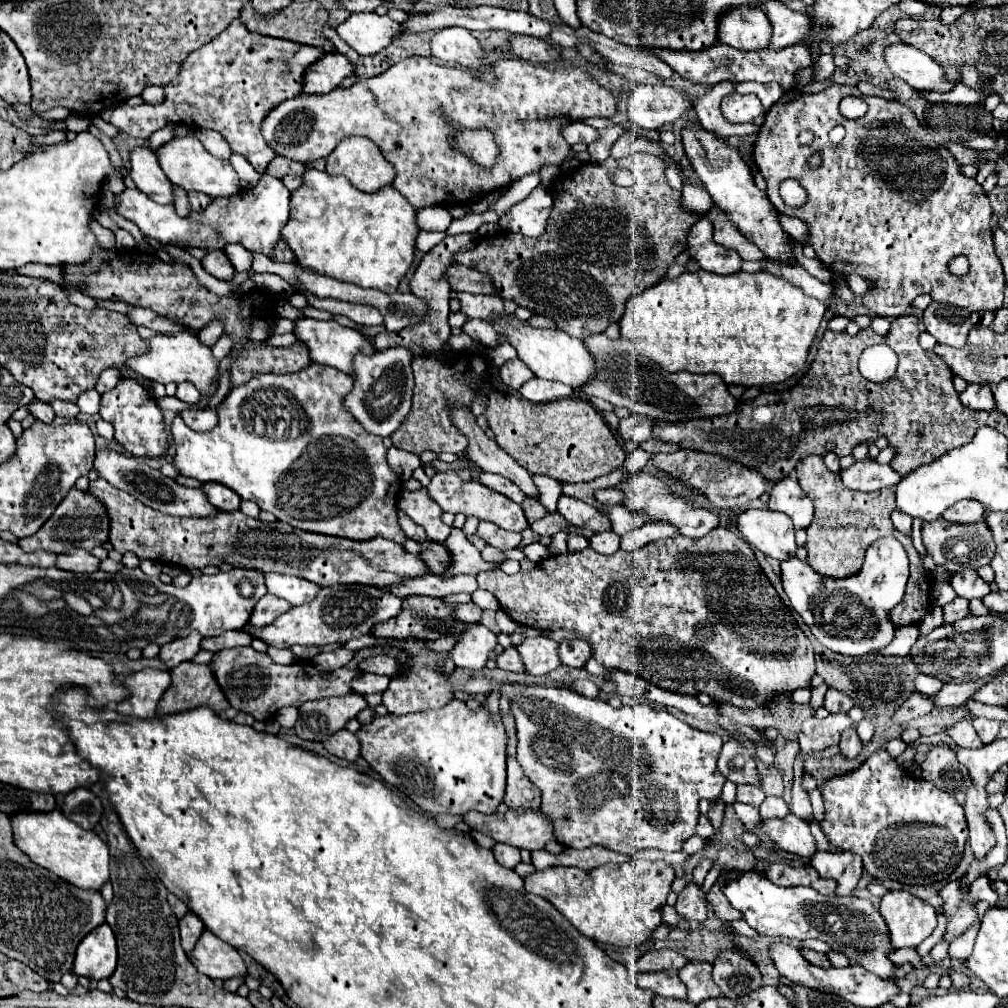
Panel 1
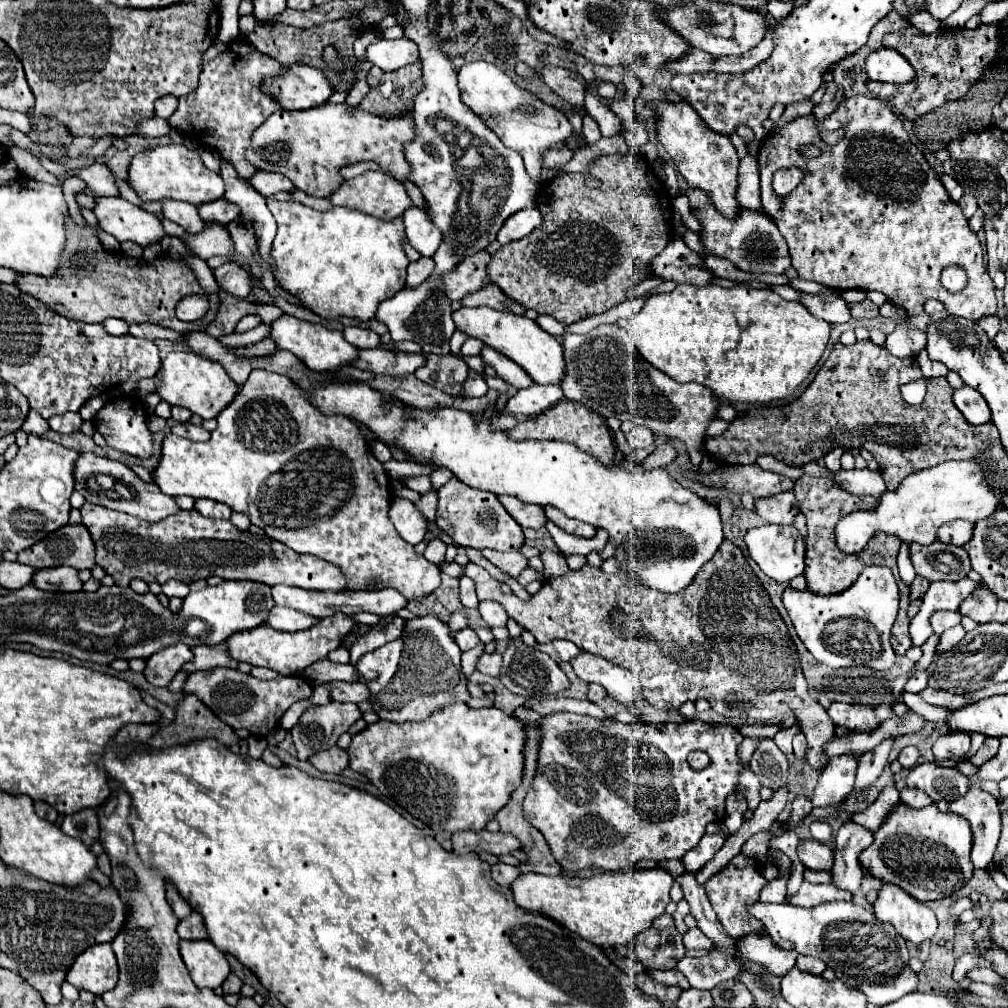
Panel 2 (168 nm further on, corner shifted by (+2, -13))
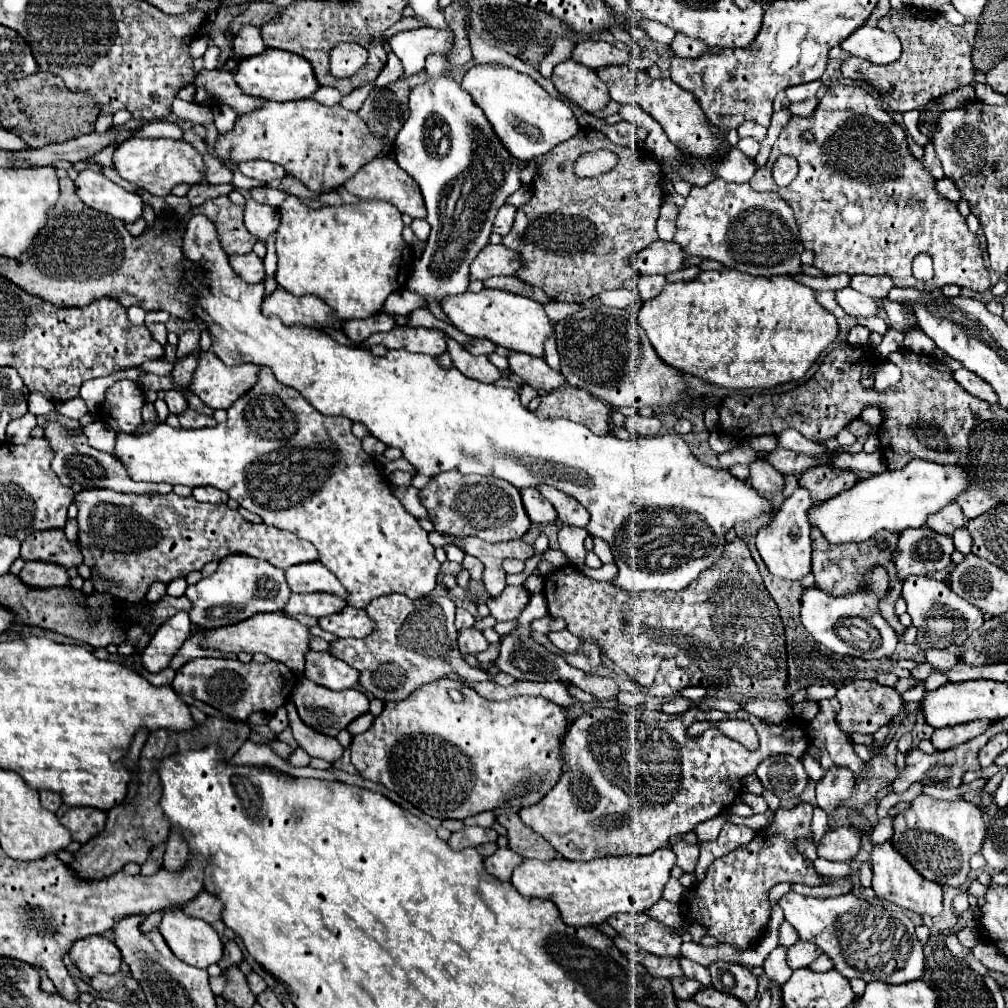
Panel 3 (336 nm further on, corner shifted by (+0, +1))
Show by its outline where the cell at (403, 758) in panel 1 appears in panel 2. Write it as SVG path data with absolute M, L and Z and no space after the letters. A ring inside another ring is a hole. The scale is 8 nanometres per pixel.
M449 702L449 706L441 706L441 710L433 712L433 716L429 716L425 722L395 724L379 720L369 724L363 732L353 736L347 754L351 770L367 776L383 796L397 802L435 832L479 832L521 786L525 768L525 738L525 722L505 714L499 708L475 710L469 708L467 702Z

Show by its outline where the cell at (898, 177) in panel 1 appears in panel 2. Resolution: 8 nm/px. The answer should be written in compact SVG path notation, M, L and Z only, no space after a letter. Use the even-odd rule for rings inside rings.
M851 96L841 102L837 110L819 124L819 128L815 126L813 116L793 120L775 136L769 134L763 140L759 150L759 172L761 208L769 218L773 218L773 222L777 222L785 236L793 268L799 272L799 278L813 280L835 290L857 286L861 290L883 292L891 304L905 308L909 318L919 316L929 298L941 300L949 314L969 320L979 320L997 312L995 286L983 264L983 252L975 232L971 232L959 204L949 200L939 176L931 170L923 154L909 142L901 120L883 104L883 100ZM821 130L845 130L845 136L837 144L827 144L821 140ZM803 144L819 146L821 154L813 160L803 158L799 154L799 146ZM793 166L805 170L805 178L789 196L779 198L771 188L771 178L777 170ZM947 266L959 266L967 274L967 284L959 294L951 294L941 286L939 274Z

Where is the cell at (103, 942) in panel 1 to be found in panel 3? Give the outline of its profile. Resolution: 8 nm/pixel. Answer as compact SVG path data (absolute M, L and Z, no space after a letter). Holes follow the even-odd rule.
M105 936L81 938L69 950L69 958L87 978L97 974L117 974L121 966L119 948Z

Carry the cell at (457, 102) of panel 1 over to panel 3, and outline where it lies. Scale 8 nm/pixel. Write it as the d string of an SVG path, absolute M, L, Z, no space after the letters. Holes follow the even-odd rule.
M313 98L293 100L293 102L267 102L263 108L253 112L251 116L237 118L231 132L217 138L217 154L231 162L243 162L243 160L267 160L281 164L287 174L295 176L299 182L303 182L313 192L329 192L339 186L343 186L361 166L371 162L385 146L385 140L375 136L367 124L359 118L357 112L345 110L341 104L335 106L323 106Z

